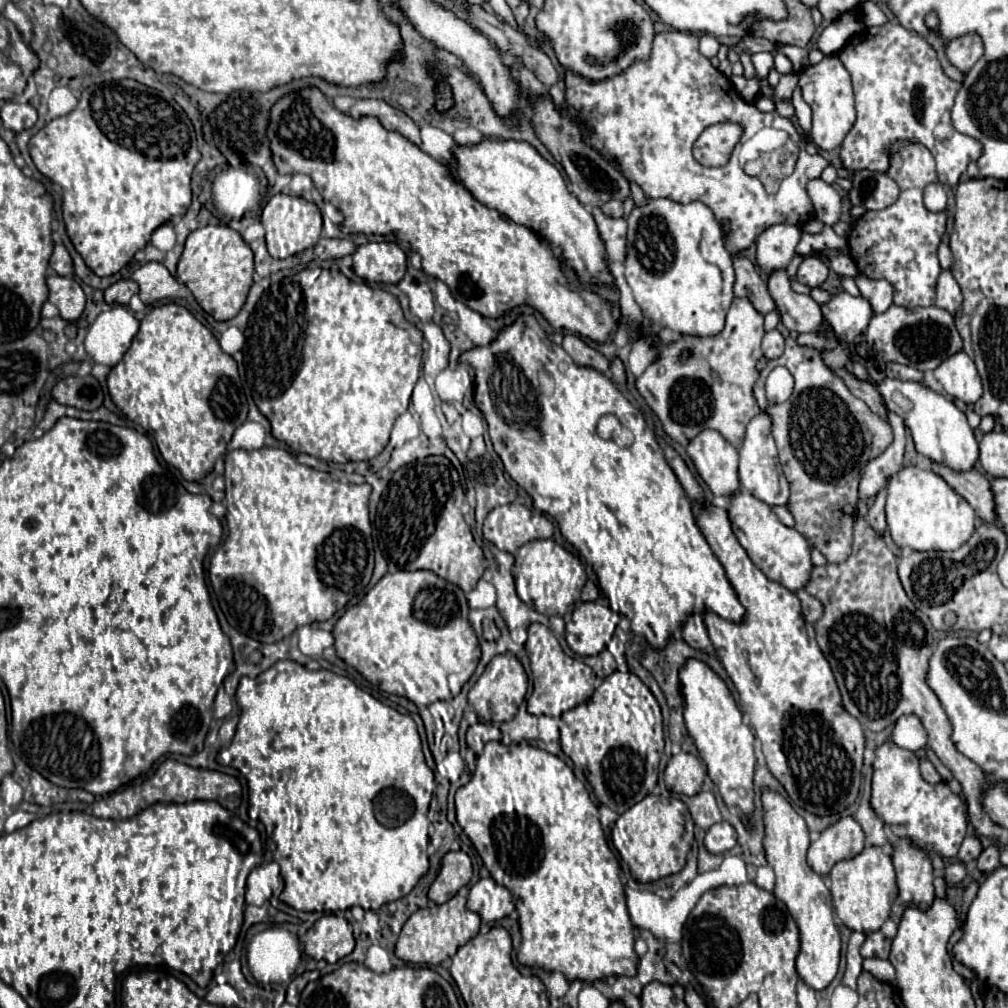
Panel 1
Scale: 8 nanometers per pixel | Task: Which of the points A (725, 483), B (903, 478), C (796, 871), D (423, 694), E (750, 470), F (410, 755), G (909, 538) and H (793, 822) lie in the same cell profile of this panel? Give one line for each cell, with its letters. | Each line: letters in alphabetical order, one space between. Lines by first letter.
A
B G
C H
D
E
F

